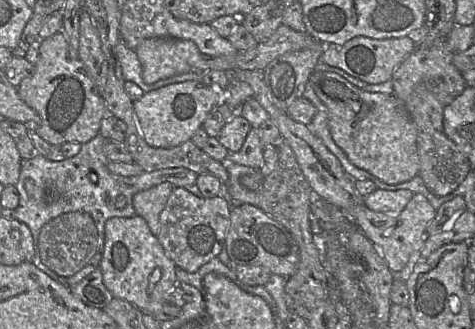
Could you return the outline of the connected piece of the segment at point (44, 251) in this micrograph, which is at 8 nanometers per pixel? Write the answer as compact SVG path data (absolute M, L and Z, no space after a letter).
M73 211L47 222L39 233L37 248L41 261L60 276L70 277L80 271L98 251L98 231L92 216Z

